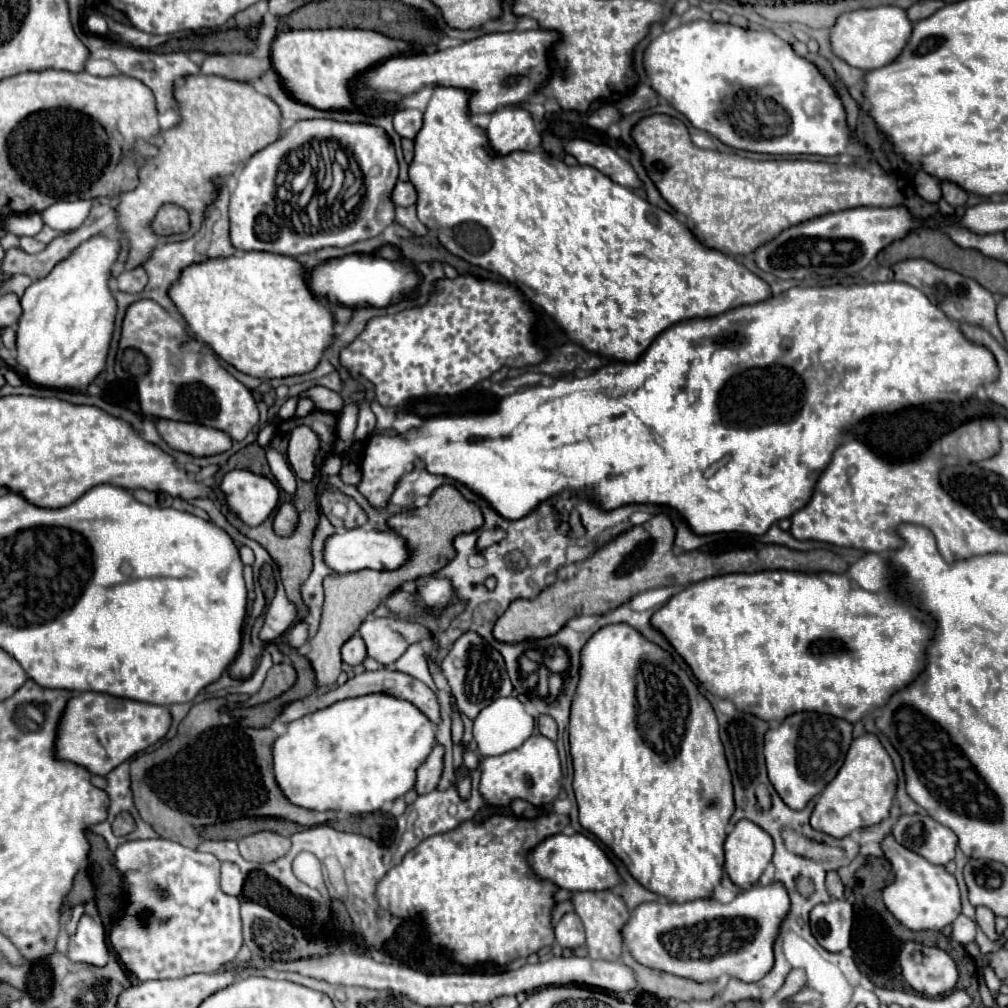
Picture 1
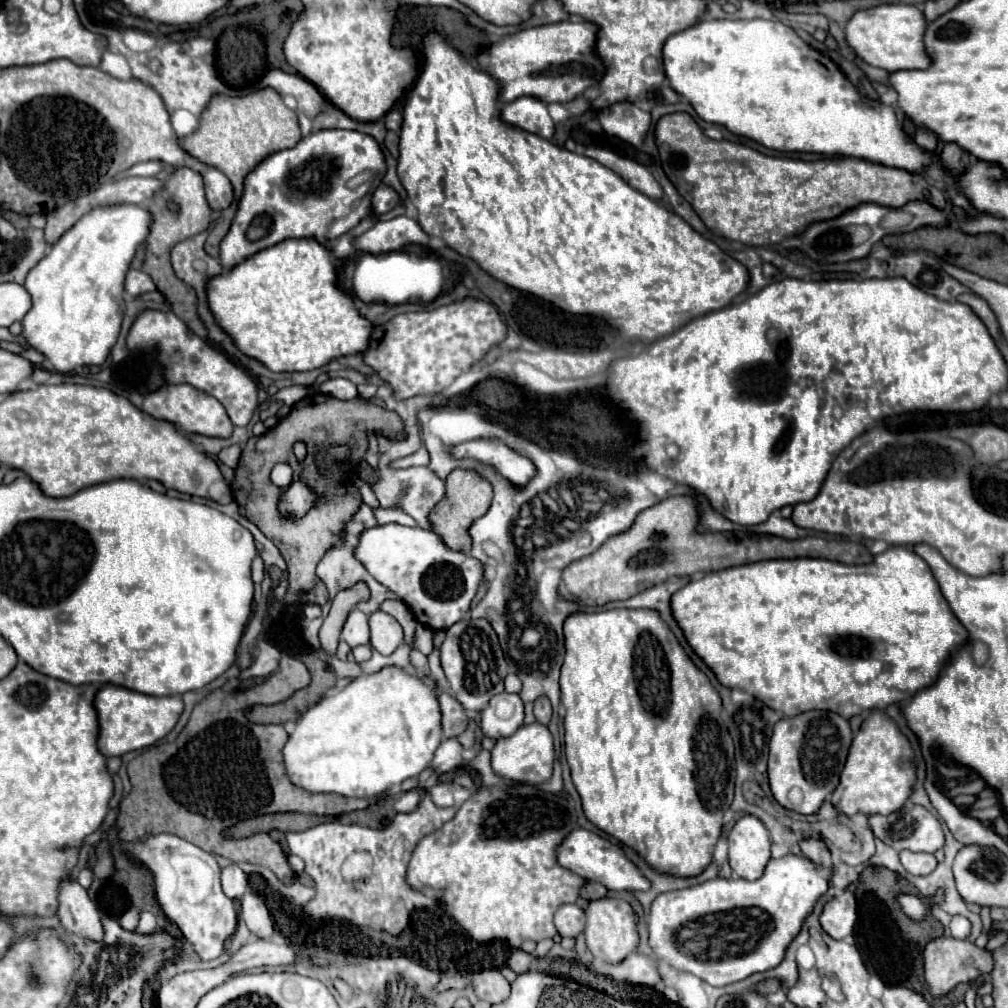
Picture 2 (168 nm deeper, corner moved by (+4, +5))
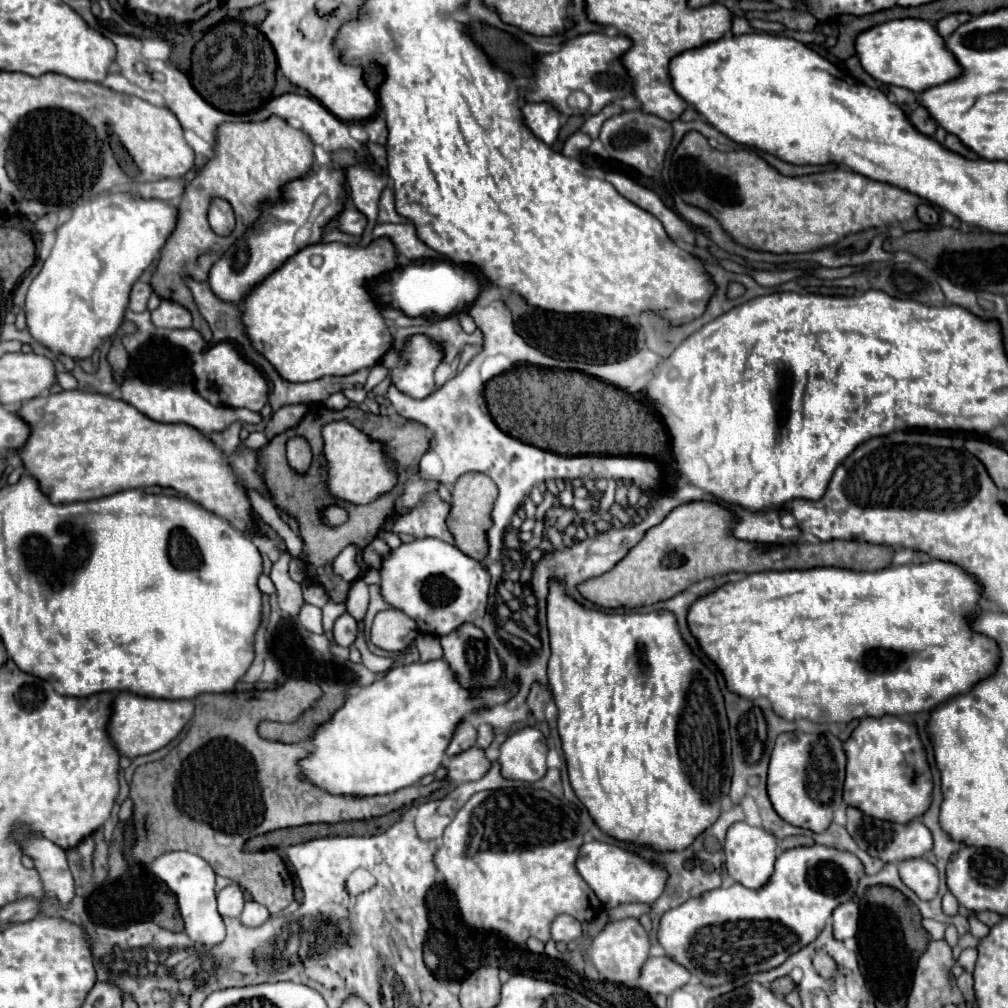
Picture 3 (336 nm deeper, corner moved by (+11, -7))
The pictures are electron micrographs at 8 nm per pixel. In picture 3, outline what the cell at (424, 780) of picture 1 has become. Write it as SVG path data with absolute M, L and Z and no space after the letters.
M472 746L470 750L446 760L444 766L448 768L448 780L458 784L482 778L490 770L490 760L482 748Z

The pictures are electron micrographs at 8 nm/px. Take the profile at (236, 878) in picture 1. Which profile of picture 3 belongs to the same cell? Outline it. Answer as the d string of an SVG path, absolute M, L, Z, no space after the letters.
M230 884L226 886L220 894L218 894L218 912L220 916L228 916L228 918L238 918L242 914L244 908L244 892L238 884Z

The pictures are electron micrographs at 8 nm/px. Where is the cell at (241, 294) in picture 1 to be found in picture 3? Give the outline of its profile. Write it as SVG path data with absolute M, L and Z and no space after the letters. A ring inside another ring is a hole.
M380 238L380 240L372 240L368 246L362 246L362 244L342 244L342 242L328 242L328 244L312 244L312 246L306 246L304 250L300 250L298 254L294 254L290 260L286 260L276 272L272 272L262 284L258 284L244 300L244 326L246 326L246 332L254 344L254 348L264 354L270 364L280 372L282 378L290 380L290 382L312 382L312 380L318 380L322 376L348 376L356 370L362 370L362 368L372 368L376 366L384 352L388 352L392 348L392 332L390 328L386 326L386 320L382 316L382 306L372 298L370 290L368 290L368 282L370 280L376 280L392 270L398 268L398 256L396 256L396 248L394 244L388 240L388 238ZM314 256L320 256L322 262L320 264L314 264Z

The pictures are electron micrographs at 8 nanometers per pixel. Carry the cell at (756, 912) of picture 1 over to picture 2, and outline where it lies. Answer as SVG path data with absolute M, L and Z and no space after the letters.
M787 854L779 860L771 860L763 876L753 882L743 878L715 878L685 890L659 894L653 900L645 920L653 956L679 972L695 974L711 986L727 986L755 972L771 970L783 960L785 948L797 936L805 916L813 910L817 898L825 894L829 878L829 870L815 868L805 856Z

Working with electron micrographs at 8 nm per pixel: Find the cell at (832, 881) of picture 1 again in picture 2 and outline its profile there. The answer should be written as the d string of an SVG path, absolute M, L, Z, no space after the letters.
M801 840L799 842L799 848L803 852L805 858L809 858L815 866L821 866L821 868L827 868L831 870L833 864L831 864L831 854L829 850L825 848L825 844L821 840Z

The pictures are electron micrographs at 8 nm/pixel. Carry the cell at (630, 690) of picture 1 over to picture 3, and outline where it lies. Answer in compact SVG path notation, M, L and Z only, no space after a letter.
M552 580L548 592L548 632L550 632L550 648L552 656L548 662L548 684L558 706L558 732L562 738L562 750L568 764L570 784L580 798L580 802L588 808L594 822L610 836L622 842L644 842L658 850L680 850L692 844L692 840L710 828L720 812L722 812L722 794L726 782L726 794L730 790L732 778L732 760L730 760L730 732L728 732L728 718L724 710L724 698L718 686L716 672L702 662L700 656L694 656L690 646L684 642L674 612L660 610L660 612L624 612L624 614L608 614L602 610L590 610L578 604L572 596L566 594L562 582Z

